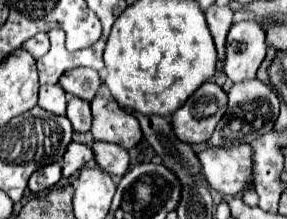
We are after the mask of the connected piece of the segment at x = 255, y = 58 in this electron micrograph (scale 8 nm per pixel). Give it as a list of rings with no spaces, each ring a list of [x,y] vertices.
[[[256,21],[234,23],[226,37],[224,73],[232,83],[254,79],[266,55],[266,33]]]

